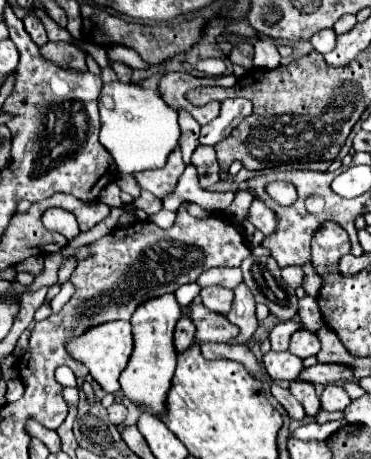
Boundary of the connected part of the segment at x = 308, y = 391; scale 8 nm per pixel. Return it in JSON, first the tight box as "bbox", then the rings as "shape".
{"bbox":[290,380,320,416],"shape":[[[292,380],[290,382],[290,392],[304,406],[308,416],[316,416],[320,412],[320,400],[318,400],[312,384],[300,382],[300,380]]]}

